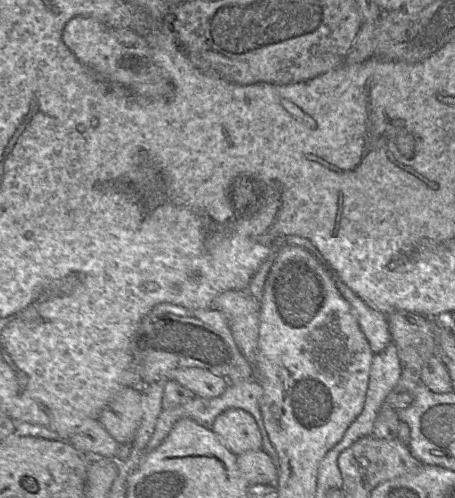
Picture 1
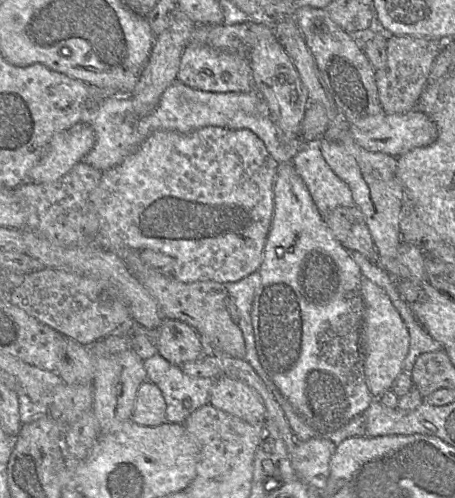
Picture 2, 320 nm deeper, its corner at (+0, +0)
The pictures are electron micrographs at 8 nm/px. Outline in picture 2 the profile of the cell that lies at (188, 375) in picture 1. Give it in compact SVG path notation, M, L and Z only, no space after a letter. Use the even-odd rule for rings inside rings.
M166 318L158 331L158 352L171 364L181 366L207 353L200 334L184 321Z

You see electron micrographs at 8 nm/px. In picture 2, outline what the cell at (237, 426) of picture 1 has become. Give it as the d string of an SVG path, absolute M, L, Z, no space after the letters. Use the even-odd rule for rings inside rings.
M223 373L215 378L210 403L250 424L266 422L265 406L260 396L246 383Z

